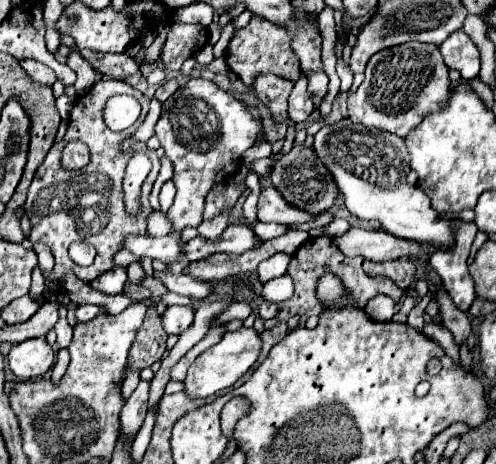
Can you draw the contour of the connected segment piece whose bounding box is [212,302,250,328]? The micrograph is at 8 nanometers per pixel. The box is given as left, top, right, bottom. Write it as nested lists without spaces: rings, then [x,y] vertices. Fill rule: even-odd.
[[[234,302],[232,306],[228,306],[222,314],[218,314],[218,316],[212,320],[212,328],[218,326],[218,324],[226,324],[226,322],[230,322],[230,320],[234,320],[234,318],[244,320],[244,318],[248,318],[248,316],[250,316],[250,306],[244,304],[244,302]]]

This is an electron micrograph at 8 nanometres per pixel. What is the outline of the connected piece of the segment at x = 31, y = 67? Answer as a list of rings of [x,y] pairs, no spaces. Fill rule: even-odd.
[[[22,60],[20,64],[22,64],[22,68],[26,70],[26,74],[28,74],[32,80],[36,80],[36,82],[40,82],[40,84],[46,84],[46,86],[52,86],[52,84],[56,82],[54,72],[44,64],[36,60]]]

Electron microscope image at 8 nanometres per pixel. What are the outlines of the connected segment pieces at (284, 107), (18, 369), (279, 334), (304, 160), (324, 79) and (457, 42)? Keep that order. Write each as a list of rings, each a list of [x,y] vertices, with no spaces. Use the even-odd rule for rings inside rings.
[[[260,74],[256,76],[252,88],[258,100],[270,110],[274,122],[284,122],[288,118],[288,96],[292,92],[294,82],[284,80],[274,74]]]
[[[32,338],[12,346],[8,362],[18,378],[40,378],[54,366],[54,352],[46,338]]]
[[[278,322],[272,330],[264,330],[264,332],[260,334],[260,338],[262,338],[262,350],[260,350],[258,362],[262,362],[262,360],[268,356],[270,348],[272,348],[276,342],[280,342],[286,334],[288,334],[288,326],[286,326],[284,322]]]
[[[294,142],[290,152],[282,154],[274,162],[274,166],[270,170],[270,180],[288,204],[292,204],[296,208],[302,208],[312,216],[330,210],[334,206],[336,198],[338,198],[338,186],[334,184],[334,178],[332,178],[330,170],[322,164],[322,160],[316,156],[312,146],[308,148],[304,144]]]
[[[310,72],[308,74],[308,90],[310,90],[312,102],[316,104],[316,108],[320,106],[322,96],[326,94],[326,88],[328,88],[328,76],[324,72]]]
[[[454,32],[442,46],[440,52],[448,68],[460,70],[462,78],[476,78],[480,72],[480,52],[466,32]]]

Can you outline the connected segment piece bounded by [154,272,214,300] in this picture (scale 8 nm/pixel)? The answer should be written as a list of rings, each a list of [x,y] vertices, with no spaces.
[[[154,272],[156,278],[160,278],[170,292],[176,292],[180,296],[188,296],[192,300],[206,300],[214,292],[212,282],[200,282],[196,278],[190,278],[186,274],[172,274],[172,272]]]

